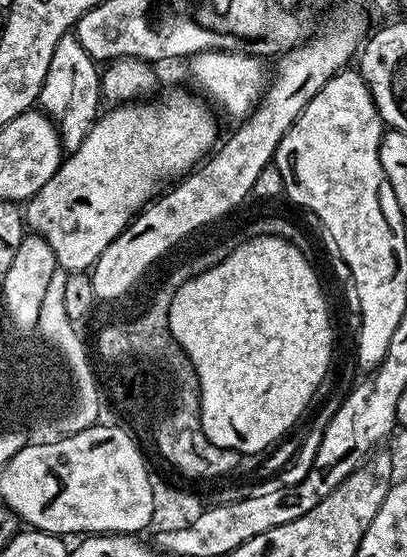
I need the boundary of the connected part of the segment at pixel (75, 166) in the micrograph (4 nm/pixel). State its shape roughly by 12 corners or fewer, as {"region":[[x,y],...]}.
{"region":[[203,97],[105,109],[24,210],[59,269],[218,142]]}

